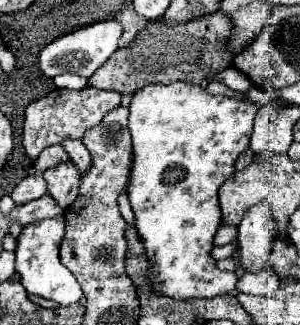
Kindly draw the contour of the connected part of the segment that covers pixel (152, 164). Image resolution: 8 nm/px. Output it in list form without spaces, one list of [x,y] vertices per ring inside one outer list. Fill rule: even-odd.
[[[169,83],[147,85],[139,89],[131,99],[129,111],[129,129],[133,135],[133,167],[127,193],[135,213],[137,233],[153,263],[155,289],[175,299],[217,297],[233,291],[237,275],[219,271],[209,255],[215,231],[221,223],[217,191],[235,171],[233,165],[237,157],[249,147],[257,107],[231,97],[209,95],[201,85]]]

